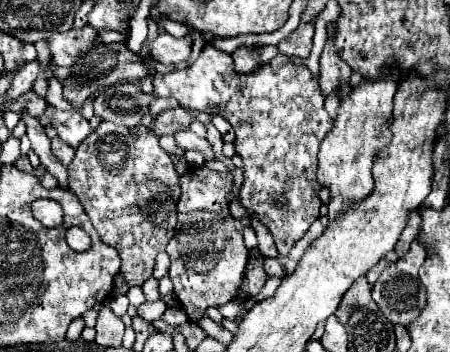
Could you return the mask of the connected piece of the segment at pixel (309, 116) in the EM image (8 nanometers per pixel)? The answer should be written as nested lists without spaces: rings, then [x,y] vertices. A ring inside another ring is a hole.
[[[207,44],[201,52],[201,56],[185,70],[175,70],[169,74],[155,74],[153,86],[157,96],[171,96],[181,106],[191,110],[205,110],[207,114],[221,114],[235,130],[235,154],[243,160],[245,168],[245,182],[241,186],[239,202],[247,208],[249,214],[255,214],[255,218],[271,232],[275,248],[279,256],[287,256],[291,246],[307,232],[313,220],[319,218],[321,200],[317,190],[321,184],[315,178],[317,170],[317,152],[319,144],[329,132],[331,116],[325,110],[325,96],[319,88],[319,76],[313,76],[303,64],[293,64],[287,56],[277,54],[271,64],[259,66],[253,74],[235,74],[233,72],[233,58],[231,54],[225,54],[217,50],[215,46]],[[285,198],[287,210],[273,210],[273,200]]]

